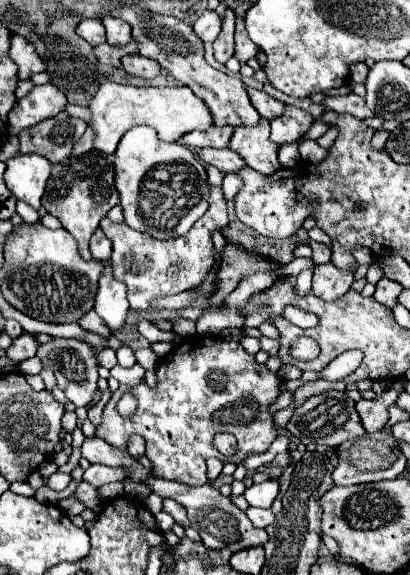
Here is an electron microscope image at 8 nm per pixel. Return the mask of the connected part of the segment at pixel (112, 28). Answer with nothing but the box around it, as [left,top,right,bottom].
[102,17,132,47]

